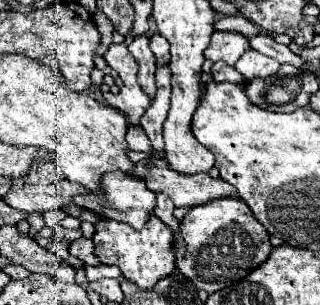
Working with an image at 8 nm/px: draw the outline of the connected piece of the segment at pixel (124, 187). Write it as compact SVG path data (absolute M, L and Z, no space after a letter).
M111 172L101 180L105 184L105 200L95 196L81 196L75 200L79 206L95 210L117 222L127 222L133 228L143 228L155 208L155 192L151 192L143 180L121 172Z

